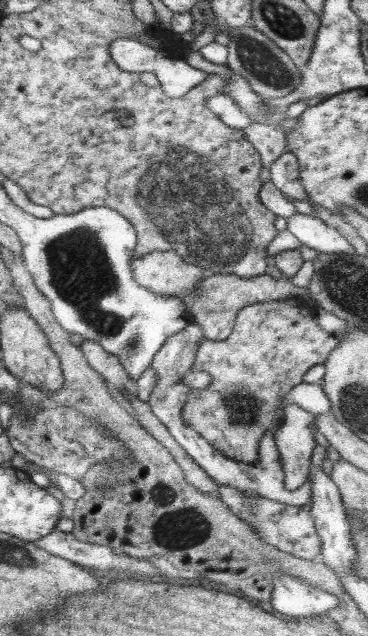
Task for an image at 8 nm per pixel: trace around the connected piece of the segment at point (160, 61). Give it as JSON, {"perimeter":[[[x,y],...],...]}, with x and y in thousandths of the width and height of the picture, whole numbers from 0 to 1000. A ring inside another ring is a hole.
{"perimeter":[[[315,61],[299,71],[299,86],[310,93],[310,99],[353,115],[416,115],[440,134],[443,145],[462,154],[489,154],[508,151],[508,146],[524,137],[533,137],[549,126],[573,121],[571,115],[543,112],[522,105],[505,94],[478,90],[451,88],[448,82],[424,80],[375,63],[361,61]]]}

